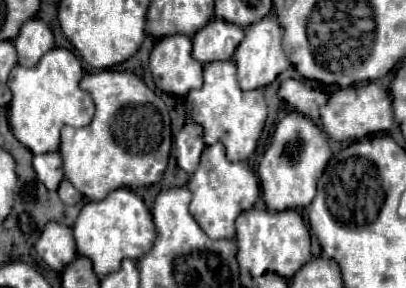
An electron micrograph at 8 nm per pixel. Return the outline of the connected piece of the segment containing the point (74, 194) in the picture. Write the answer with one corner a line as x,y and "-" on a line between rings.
63,179
63,183
59,185
59,197
61,197
61,201
65,205
75,205
75,203
79,203
83,199
83,195
67,179

